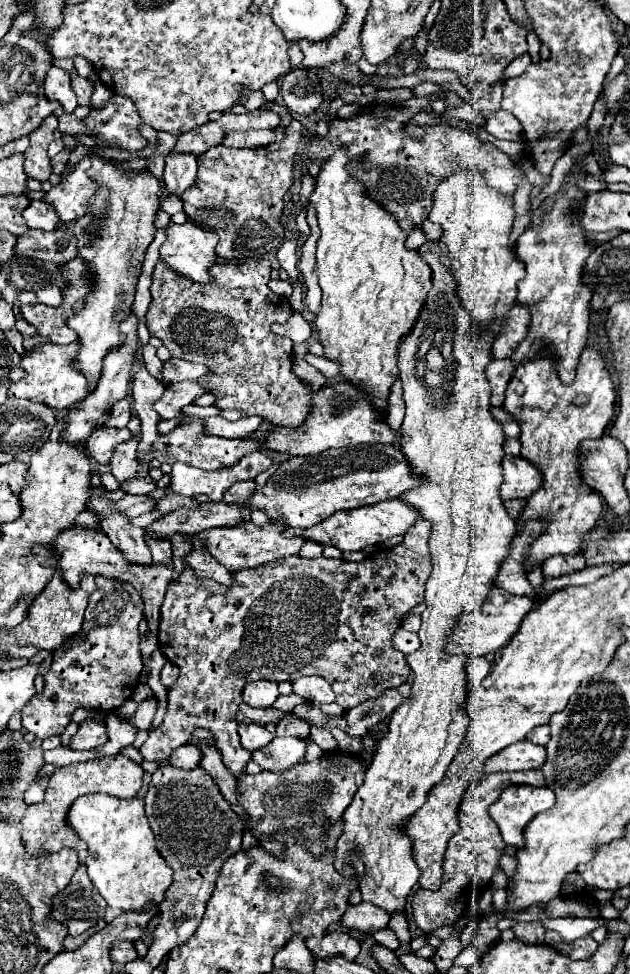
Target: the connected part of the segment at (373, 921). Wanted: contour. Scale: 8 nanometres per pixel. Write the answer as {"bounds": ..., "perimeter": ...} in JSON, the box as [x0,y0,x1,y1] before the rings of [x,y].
{"bounds":[342,902,390,934],"perimeter":[[[362,902],[358,906],[348,906],[346,914],[342,916],[344,926],[356,928],[368,934],[388,928],[388,922],[390,922],[390,914],[384,908],[378,908],[368,902]]]}

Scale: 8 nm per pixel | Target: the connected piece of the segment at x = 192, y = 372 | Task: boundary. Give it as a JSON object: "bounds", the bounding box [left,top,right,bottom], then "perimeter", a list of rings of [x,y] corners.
{"bounds":[164,358,210,382],"perimeter":[[[170,358],[168,362],[164,362],[164,380],[168,382],[180,382],[180,380],[198,380],[202,376],[206,376],[210,372],[208,366],[204,364],[192,364],[180,358]]]}

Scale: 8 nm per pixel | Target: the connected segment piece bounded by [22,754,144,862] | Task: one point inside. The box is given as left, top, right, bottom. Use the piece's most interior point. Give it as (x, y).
(44, 828)

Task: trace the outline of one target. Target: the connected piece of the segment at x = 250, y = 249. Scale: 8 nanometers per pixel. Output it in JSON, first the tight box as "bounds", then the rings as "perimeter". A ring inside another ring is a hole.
{"bounds":[180,118,304,260],"perimeter":[[[294,118],[284,130],[284,140],[278,144],[262,148],[220,146],[210,148],[198,158],[196,182],[180,200],[192,224],[220,236],[218,256],[254,260],[282,244],[284,234],[278,222],[284,208],[282,198],[294,184],[294,158],[304,138],[304,124]]]}

